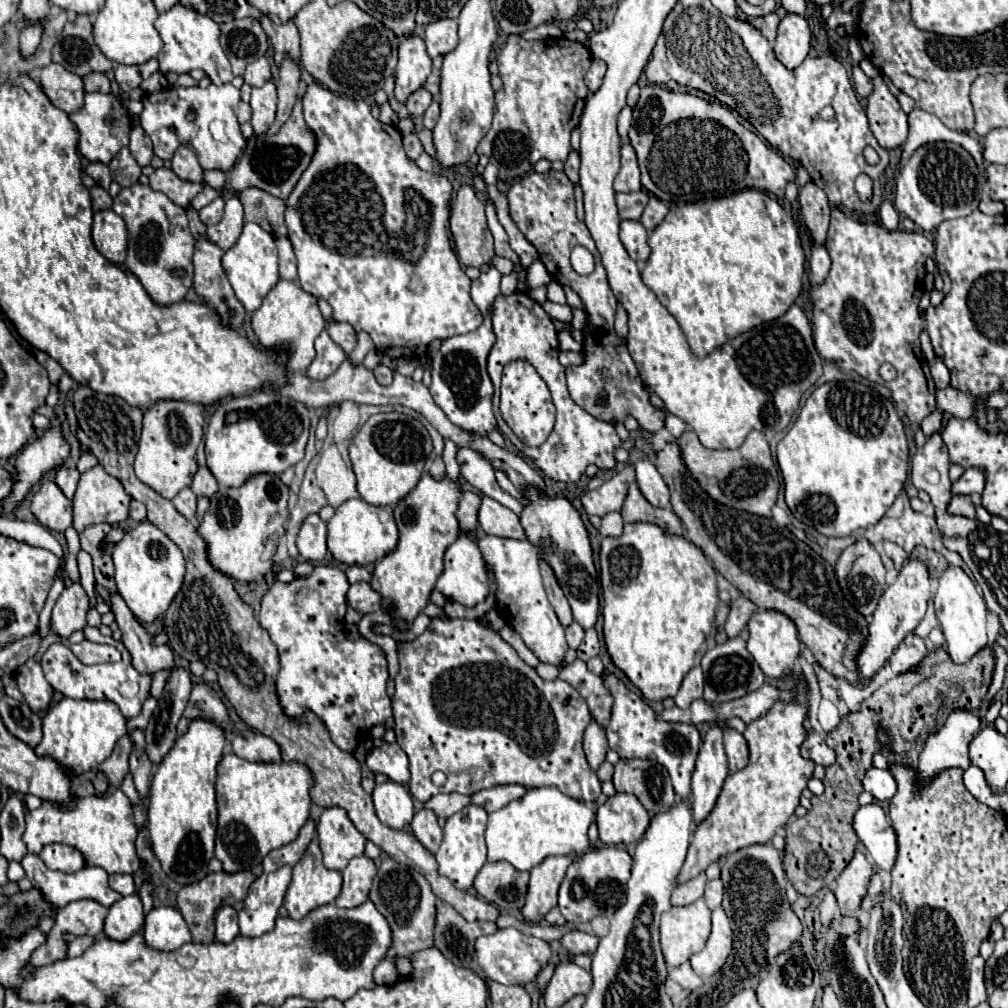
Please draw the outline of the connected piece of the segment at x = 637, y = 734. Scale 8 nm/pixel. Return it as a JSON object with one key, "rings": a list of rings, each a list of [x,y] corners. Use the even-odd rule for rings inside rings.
{"rings":[[[606,674],[606,686],[614,694],[614,708],[612,708],[612,720],[606,726],[606,736],[608,736],[608,746],[620,754],[620,758],[650,758],[654,762],[660,762],[672,778],[676,794],[682,798],[688,798],[692,788],[692,772],[694,772],[694,762],[698,756],[700,748],[700,732],[692,724],[680,724],[680,722],[664,722],[658,720],[654,710],[632,690],[624,686],[622,680],[618,680],[612,674]]]}

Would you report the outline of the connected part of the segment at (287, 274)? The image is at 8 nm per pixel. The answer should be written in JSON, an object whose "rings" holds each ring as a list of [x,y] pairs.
{"rings":[[[276,238],[278,260],[280,260],[280,278],[296,280],[296,256],[292,252],[292,244],[288,238]]]}

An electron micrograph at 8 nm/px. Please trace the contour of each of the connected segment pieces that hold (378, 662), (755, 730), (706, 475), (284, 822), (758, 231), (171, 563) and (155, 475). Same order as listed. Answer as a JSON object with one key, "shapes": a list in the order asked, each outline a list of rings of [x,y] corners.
{"shapes":[[[[316,566],[310,576],[296,578],[292,582],[274,582],[274,586],[264,594],[260,608],[260,626],[270,634],[278,648],[280,672],[276,678],[276,692],[280,706],[290,720],[300,720],[304,712],[314,712],[322,724],[328,728],[330,738],[344,752],[354,752],[360,736],[368,732],[374,724],[384,724],[392,728],[392,706],[386,694],[386,658],[376,644],[368,640],[352,642],[344,634],[342,616],[346,614],[346,592],[350,582],[340,568]]],[[[776,702],[766,716],[746,726],[744,738],[750,748],[748,766],[726,778],[712,814],[708,814],[708,818],[696,826],[686,862],[676,882],[686,882],[698,876],[712,862],[744,846],[770,842],[776,830],[788,822],[794,808],[800,804],[800,794],[814,770],[814,762],[800,756],[800,744],[806,738],[806,730],[802,726],[806,712],[806,702]]],[[[688,428],[680,438],[678,438],[680,454],[684,458],[684,466],[688,466],[688,472],[696,482],[700,482],[702,490],[714,500],[724,506],[744,510],[756,516],[766,516],[770,518],[770,510],[776,504],[778,498],[778,478],[776,478],[776,468],[770,456],[768,442],[764,440],[764,434],[758,430],[752,430],[744,444],[736,450],[710,450],[704,448],[698,440],[698,436]]],[[[228,752],[218,762],[216,774],[216,802],[218,802],[218,834],[216,834],[216,858],[222,862],[226,872],[250,870],[260,864],[264,856],[292,842],[298,836],[300,826],[310,816],[310,796],[308,790],[312,786],[312,774],[304,764],[298,762],[282,762],[282,764],[264,764],[264,762],[248,762],[234,752]]],[[[748,188],[724,198],[672,206],[664,222],[650,232],[648,246],[652,254],[642,270],[642,280],[676,318],[690,350],[698,358],[704,358],[714,348],[754,326],[780,318],[794,304],[802,288],[806,254],[798,228],[792,214],[762,190]]],[[[140,522],[136,528],[128,530],[124,538],[112,548],[112,560],[118,592],[122,594],[132,614],[142,622],[152,622],[160,618],[178,594],[184,580],[186,568],[180,548],[154,524]]],[[[156,402],[152,410],[144,412],[144,428],[138,442],[134,462],[136,476],[156,490],[162,498],[172,500],[182,488],[192,484],[196,474],[196,448],[202,440],[204,416],[200,406],[190,402]]]]}

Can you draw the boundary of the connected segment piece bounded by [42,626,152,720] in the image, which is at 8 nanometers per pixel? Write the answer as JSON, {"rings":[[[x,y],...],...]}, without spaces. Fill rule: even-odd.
{"rings":[[[86,626],[84,634],[94,636],[94,642],[106,642],[106,644],[116,646],[122,652],[122,660],[88,666],[88,664],[82,664],[66,644],[52,644],[42,656],[42,668],[44,668],[46,680],[52,684],[54,690],[58,690],[60,694],[64,694],[68,698],[74,698],[74,700],[84,700],[84,698],[86,700],[110,700],[110,702],[118,704],[118,708],[126,720],[140,716],[144,700],[150,698],[152,674],[140,674],[132,666],[132,656],[128,654],[128,650],[124,650],[122,642],[116,642],[114,638],[104,638],[98,628]]]}

